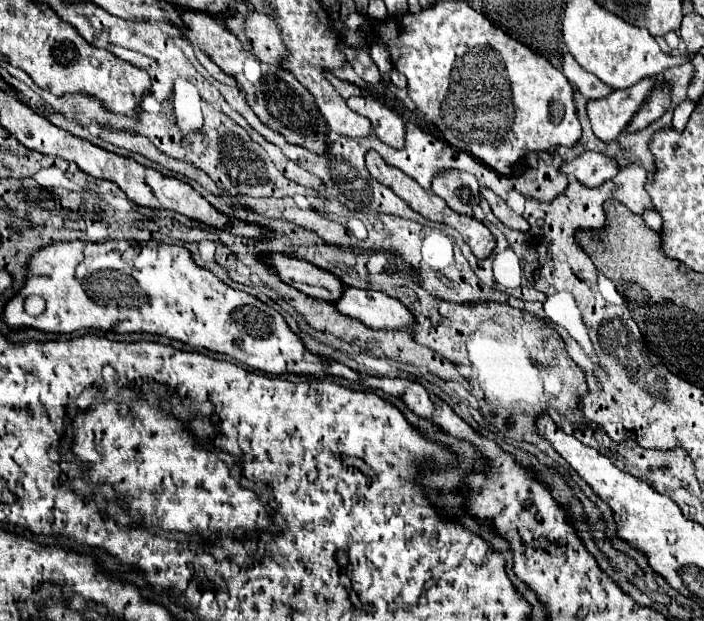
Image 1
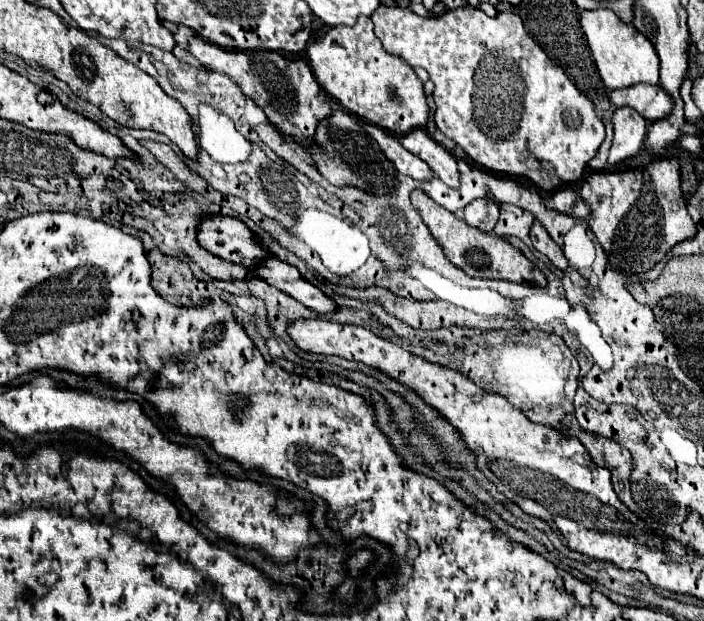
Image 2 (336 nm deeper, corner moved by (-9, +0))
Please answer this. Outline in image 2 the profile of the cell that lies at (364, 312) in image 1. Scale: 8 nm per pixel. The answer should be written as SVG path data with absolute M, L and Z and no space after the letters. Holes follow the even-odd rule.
M268 258L268 262L260 262L254 274L264 278L270 286L278 288L280 292L302 302L316 314L328 314L336 310L336 304L330 298L326 298L314 284L304 280L294 266L280 262L278 258Z

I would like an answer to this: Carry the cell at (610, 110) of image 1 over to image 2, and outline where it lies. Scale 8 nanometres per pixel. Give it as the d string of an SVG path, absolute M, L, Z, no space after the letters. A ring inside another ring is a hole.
M618 108L614 118L614 140L608 156L608 164L618 164L636 156L644 148L646 120L630 108Z

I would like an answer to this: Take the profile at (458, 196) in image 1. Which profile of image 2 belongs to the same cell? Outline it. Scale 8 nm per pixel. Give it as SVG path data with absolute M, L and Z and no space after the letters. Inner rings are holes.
M474 200L464 208L464 220L482 232L492 232L498 222L498 204L492 200Z

